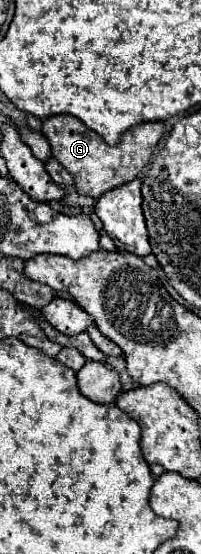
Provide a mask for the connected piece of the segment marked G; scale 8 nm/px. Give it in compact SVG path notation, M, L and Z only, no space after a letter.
M53 115L43 121L43 135L49 139L53 157L73 175L77 191L93 199L99 199L103 193L133 181L151 161L163 133L163 121L147 121L143 125L131 127L117 145L107 145L95 131L85 127L73 115Z

